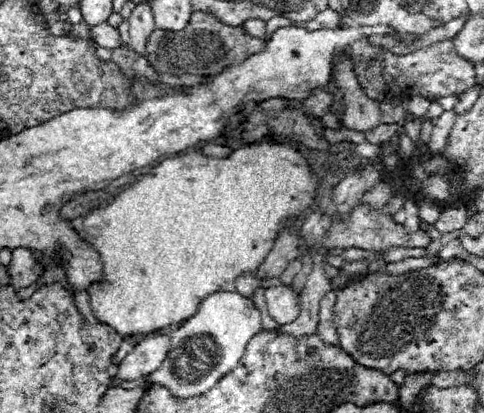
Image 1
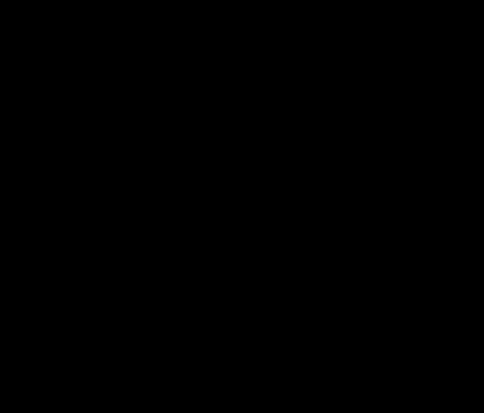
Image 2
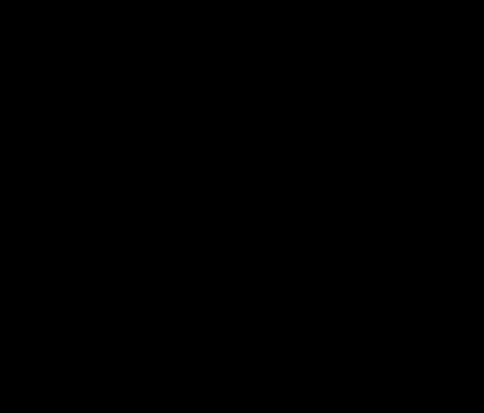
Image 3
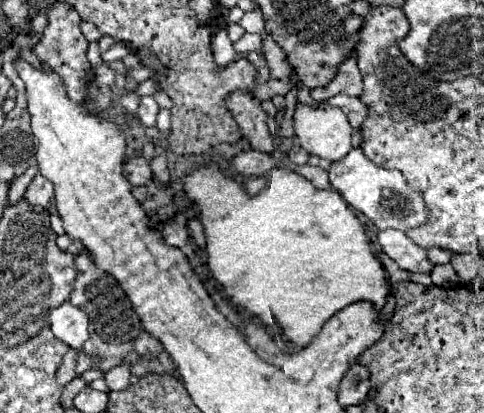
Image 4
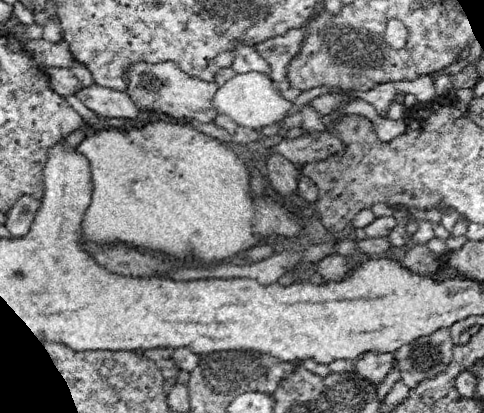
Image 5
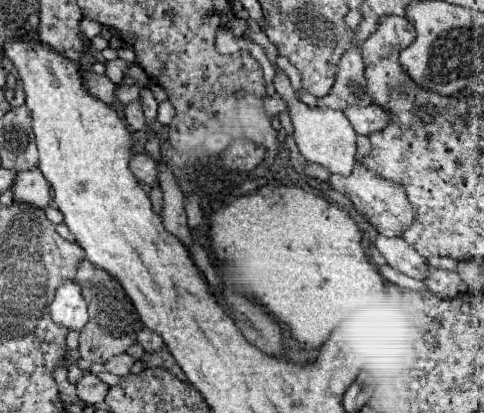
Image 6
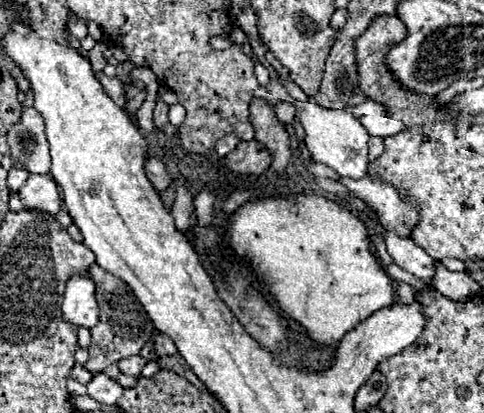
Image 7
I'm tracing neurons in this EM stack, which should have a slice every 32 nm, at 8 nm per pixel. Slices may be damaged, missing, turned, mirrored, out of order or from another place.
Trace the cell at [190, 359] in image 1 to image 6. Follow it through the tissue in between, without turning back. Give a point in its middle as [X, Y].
[385, 204]

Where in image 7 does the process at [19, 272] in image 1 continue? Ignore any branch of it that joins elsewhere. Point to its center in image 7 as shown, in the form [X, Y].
[368, 395]

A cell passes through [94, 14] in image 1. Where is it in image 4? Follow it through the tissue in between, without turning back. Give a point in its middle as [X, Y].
[91, 402]

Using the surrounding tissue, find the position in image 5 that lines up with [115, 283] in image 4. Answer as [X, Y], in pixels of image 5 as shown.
[258, 351]

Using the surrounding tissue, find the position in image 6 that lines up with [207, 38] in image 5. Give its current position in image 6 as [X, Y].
[401, 140]

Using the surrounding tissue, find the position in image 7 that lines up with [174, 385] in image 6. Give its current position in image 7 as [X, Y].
[184, 387]

